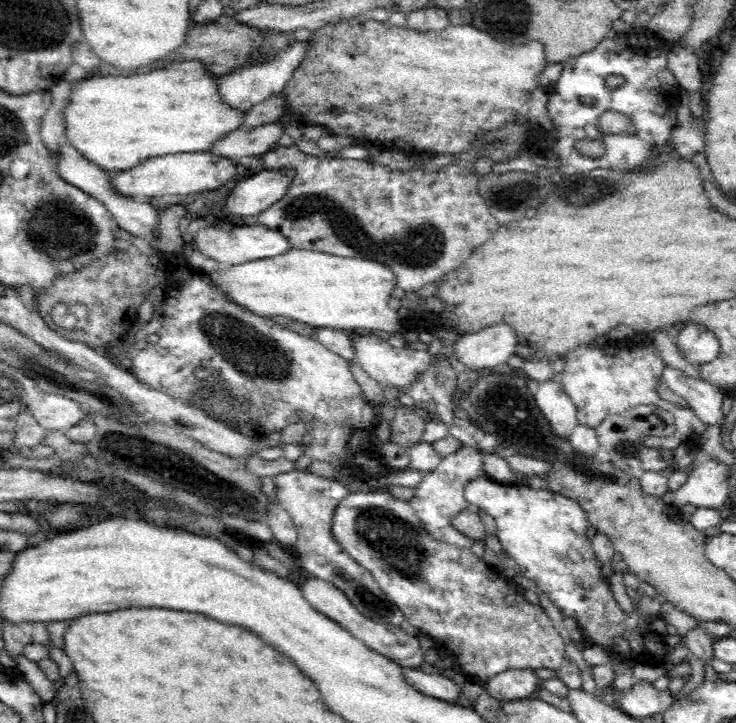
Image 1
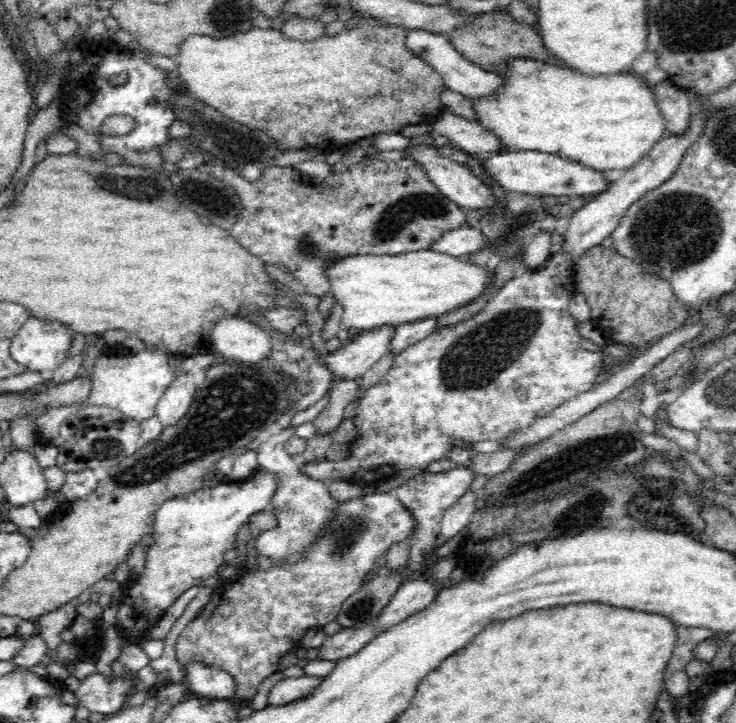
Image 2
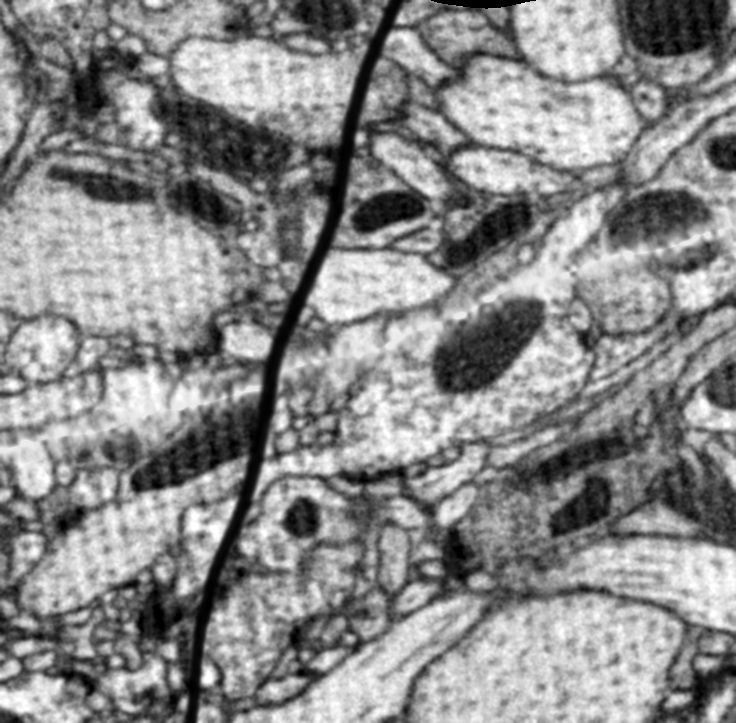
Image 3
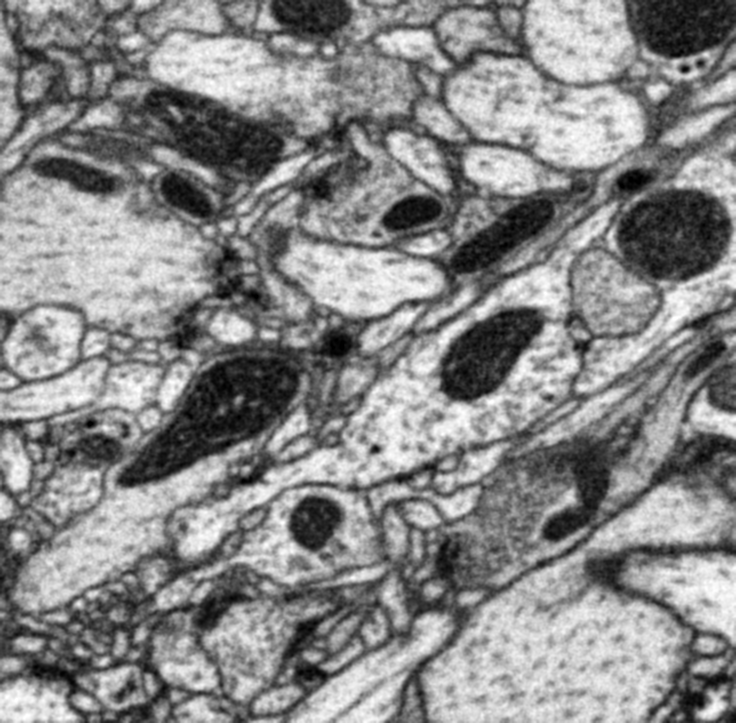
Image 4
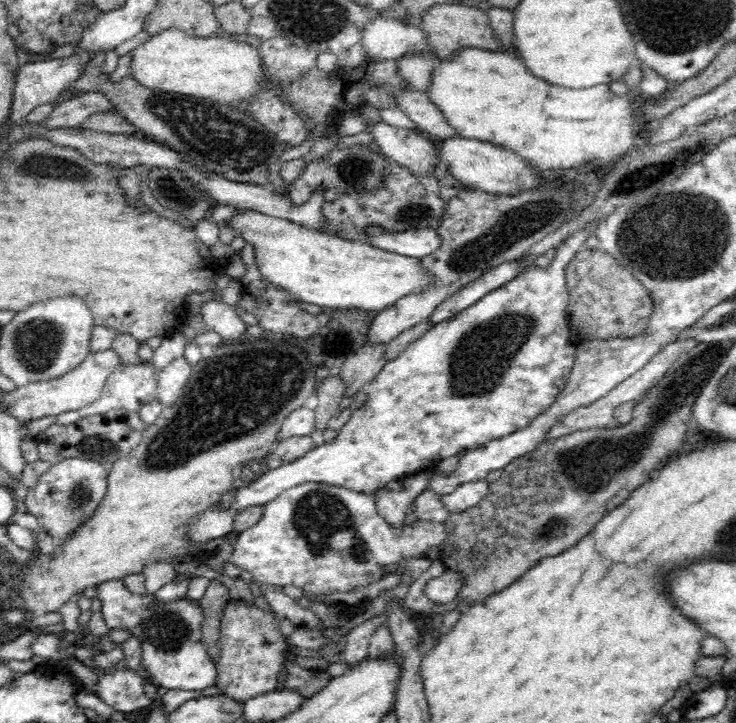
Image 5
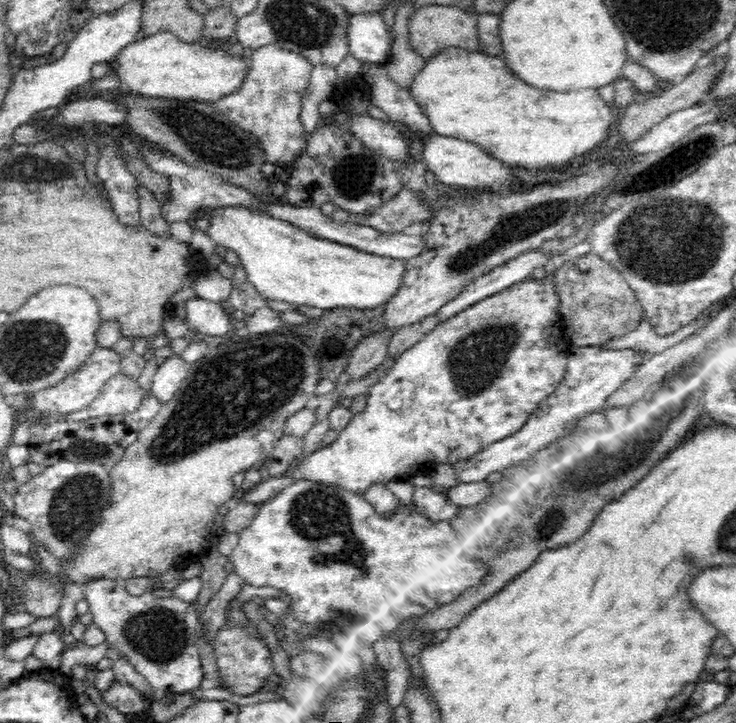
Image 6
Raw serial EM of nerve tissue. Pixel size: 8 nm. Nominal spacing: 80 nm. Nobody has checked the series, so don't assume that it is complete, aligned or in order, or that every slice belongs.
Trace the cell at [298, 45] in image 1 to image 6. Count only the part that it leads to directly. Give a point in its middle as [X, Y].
[368, 41]

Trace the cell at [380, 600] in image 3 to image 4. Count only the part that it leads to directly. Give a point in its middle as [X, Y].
[376, 630]

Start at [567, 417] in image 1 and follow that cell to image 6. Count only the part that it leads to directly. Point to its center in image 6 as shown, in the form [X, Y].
[169, 375]

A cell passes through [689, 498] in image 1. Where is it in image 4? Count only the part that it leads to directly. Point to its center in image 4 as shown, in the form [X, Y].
[17, 468]

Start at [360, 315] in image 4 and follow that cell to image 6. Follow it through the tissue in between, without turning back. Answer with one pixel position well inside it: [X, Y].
[283, 262]

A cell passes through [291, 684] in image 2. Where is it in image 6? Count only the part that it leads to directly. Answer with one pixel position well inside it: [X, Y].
[258, 722]

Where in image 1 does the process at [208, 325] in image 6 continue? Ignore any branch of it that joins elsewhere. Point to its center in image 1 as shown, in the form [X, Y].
[486, 348]

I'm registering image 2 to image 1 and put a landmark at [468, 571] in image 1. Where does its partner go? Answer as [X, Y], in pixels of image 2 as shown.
[267, 571]

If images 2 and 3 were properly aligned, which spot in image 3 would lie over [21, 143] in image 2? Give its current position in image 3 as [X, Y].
[21, 147]

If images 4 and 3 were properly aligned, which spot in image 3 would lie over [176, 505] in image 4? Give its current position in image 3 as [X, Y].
[199, 507]

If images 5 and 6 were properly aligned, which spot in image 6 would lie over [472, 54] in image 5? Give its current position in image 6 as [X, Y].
[468, 57]

